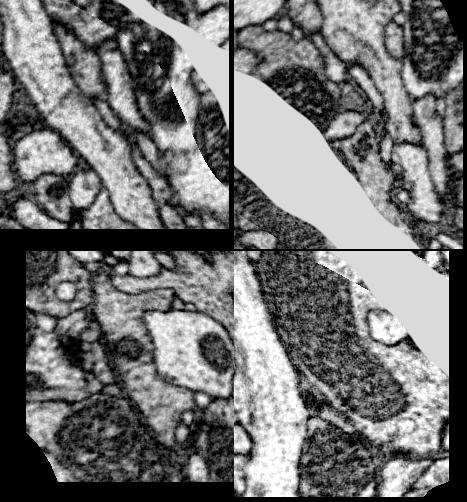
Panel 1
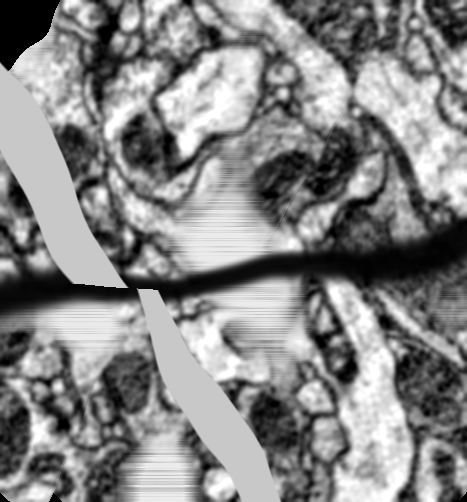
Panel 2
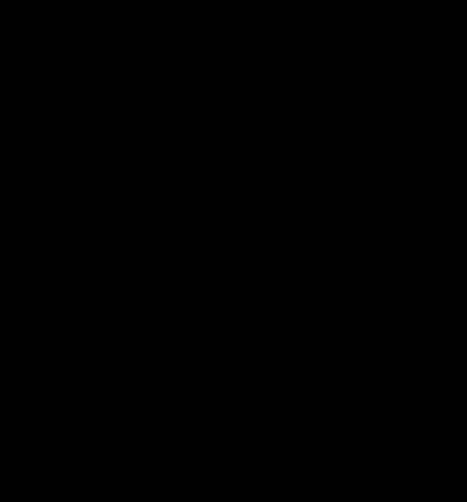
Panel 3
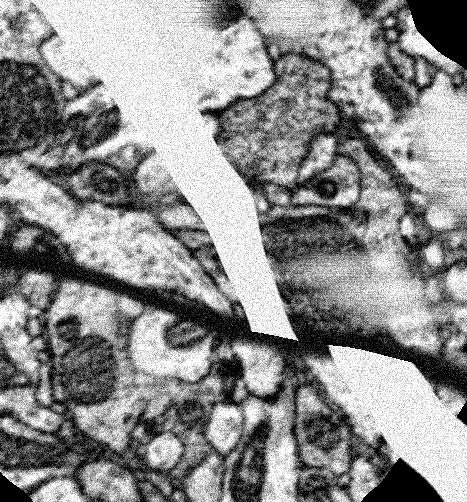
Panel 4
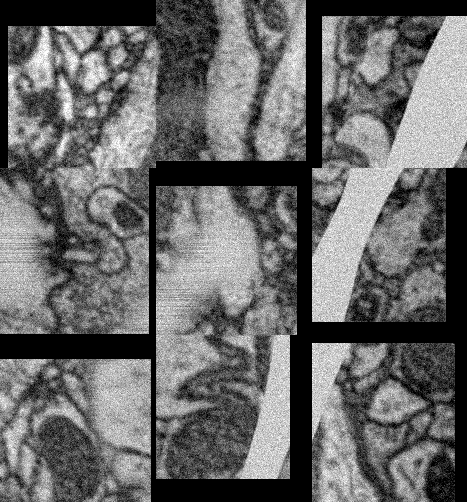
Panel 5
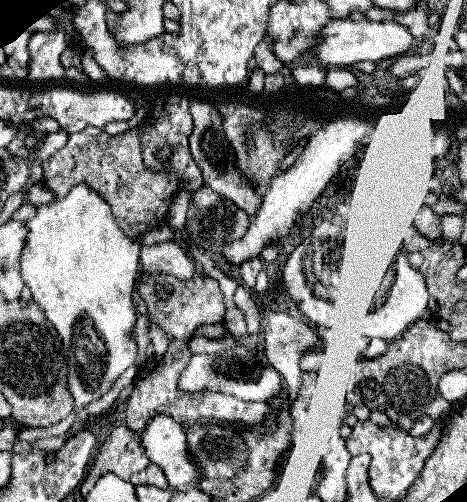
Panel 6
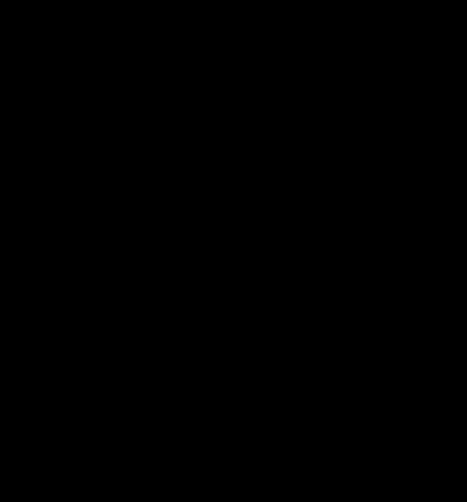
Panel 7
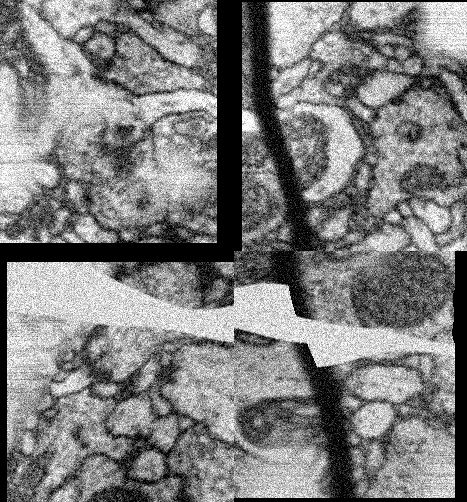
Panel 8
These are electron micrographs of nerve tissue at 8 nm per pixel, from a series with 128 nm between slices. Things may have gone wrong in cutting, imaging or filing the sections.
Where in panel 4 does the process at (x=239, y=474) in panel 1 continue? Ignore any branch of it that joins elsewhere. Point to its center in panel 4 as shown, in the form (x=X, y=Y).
(x=202, y=486)

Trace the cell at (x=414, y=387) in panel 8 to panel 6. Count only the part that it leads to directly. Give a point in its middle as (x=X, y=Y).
(x=162, y=440)

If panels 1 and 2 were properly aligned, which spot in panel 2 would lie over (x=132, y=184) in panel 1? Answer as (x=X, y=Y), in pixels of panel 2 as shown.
(x=150, y=268)

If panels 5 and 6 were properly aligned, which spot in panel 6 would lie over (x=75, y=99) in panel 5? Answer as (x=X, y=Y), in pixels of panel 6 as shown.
(x=270, y=43)

